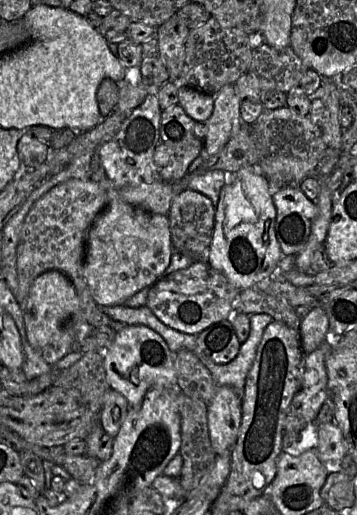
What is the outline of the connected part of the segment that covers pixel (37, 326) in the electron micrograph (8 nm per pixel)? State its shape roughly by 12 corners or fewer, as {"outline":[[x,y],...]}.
{"outline":[[64,273],[36,277],[24,310],[32,348],[42,352],[79,307]]}

